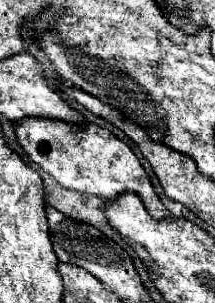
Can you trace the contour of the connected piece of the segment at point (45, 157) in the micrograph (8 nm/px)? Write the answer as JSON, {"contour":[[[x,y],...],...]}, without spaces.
{"contour":[[[25,118],[17,126],[17,138],[29,158],[39,164],[47,174],[51,174],[63,188],[95,194],[103,200],[115,200],[125,192],[135,192],[147,212],[155,220],[169,218],[169,210],[161,204],[145,168],[139,164],[133,150],[107,128],[97,124],[75,126],[61,120],[45,120],[45,118]]]}

